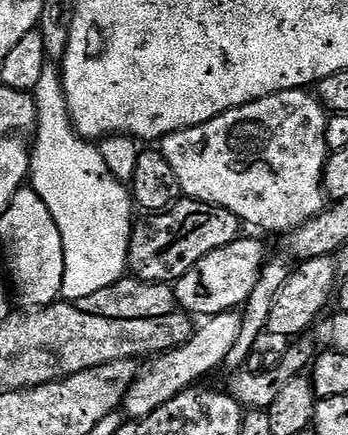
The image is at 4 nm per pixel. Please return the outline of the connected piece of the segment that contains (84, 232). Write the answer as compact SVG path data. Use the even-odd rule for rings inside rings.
M43 79L40 83L36 83L33 91L34 102L36 103L36 111L38 112L38 121L34 124L32 130L34 141L32 140L32 148L30 151L30 176L28 178L29 188L36 191L36 195L40 195L40 199L44 199L44 203L48 203L48 211L52 211L52 219L56 219L56 227L60 227L60 239L64 239L64 283L62 284L61 300L66 303L76 303L84 295L96 295L96 291L100 291L103 287L112 287L112 283L116 283L121 277L127 276L128 251L130 250L130 235L136 224L136 206L131 198L130 190L123 182L118 181L108 171L108 167L104 164L104 155L100 155L97 144L93 140L80 136L74 129L74 124L70 121L70 112L68 111L68 103L62 99L58 101L58 105L54 101L50 101L50 85L49 80Z

